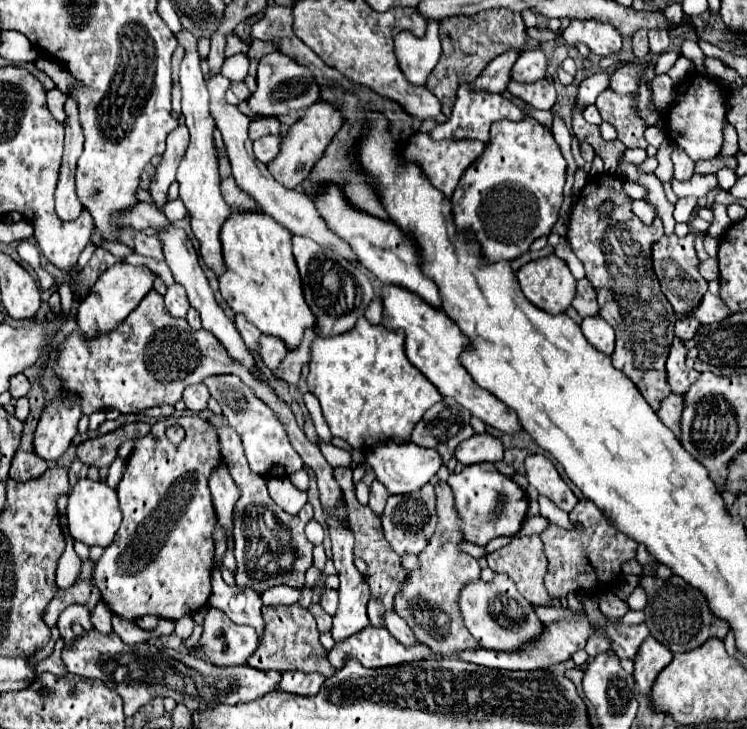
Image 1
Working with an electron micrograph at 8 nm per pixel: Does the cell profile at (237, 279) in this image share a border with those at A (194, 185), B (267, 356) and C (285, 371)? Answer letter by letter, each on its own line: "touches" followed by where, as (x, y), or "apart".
A: touches (221, 245)
B: touches (277, 339)
C: touches (300, 340)

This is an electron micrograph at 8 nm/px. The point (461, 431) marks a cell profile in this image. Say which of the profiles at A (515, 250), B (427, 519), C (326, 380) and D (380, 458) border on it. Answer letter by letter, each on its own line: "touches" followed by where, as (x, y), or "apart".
A: apart
B: apart
C: touches (422, 417)
D: touches (430, 448)

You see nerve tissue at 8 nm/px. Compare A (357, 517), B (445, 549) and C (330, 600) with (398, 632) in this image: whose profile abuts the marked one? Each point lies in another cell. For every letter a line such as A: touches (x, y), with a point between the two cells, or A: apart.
A: touches (383, 614)
B: touches (406, 624)
C: apart

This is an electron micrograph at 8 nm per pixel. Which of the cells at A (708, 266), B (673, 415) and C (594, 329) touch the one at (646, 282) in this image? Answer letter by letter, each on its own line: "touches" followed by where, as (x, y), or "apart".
A: apart
B: touches (662, 401)
C: touches (612, 328)

